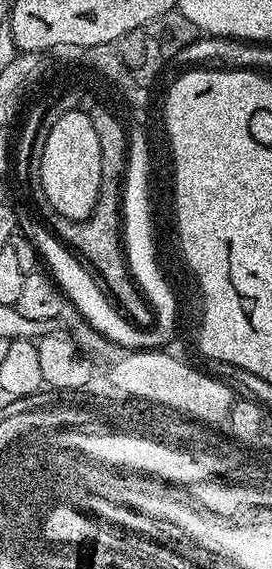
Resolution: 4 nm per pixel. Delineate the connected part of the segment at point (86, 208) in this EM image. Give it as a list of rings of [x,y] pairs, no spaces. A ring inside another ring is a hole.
[[[75,109],[69,110],[65,115],[60,116],[54,128],[48,133],[42,150],[42,184],[43,192],[51,202],[51,208],[55,208],[59,216],[76,222],[82,222],[91,216],[101,191],[101,149],[99,136],[95,133],[95,124],[88,113],[81,116]]]

